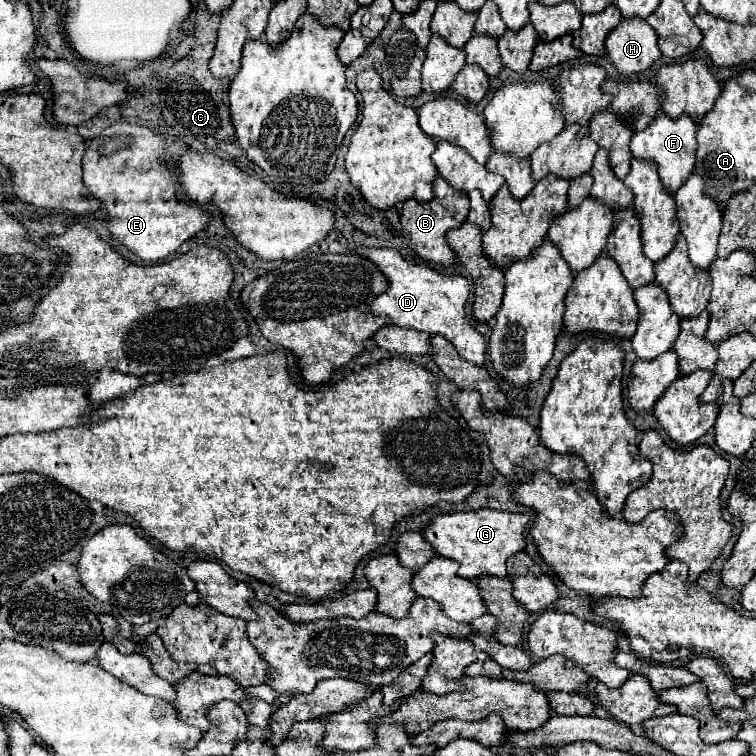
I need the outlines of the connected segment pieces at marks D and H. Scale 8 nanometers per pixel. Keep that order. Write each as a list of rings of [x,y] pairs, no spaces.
[[[358,249],[360,255],[370,257],[382,273],[388,277],[388,291],[372,301],[374,315],[388,315],[394,325],[408,327],[416,331],[426,331],[430,335],[446,337],[454,347],[458,347],[460,357],[474,365],[486,365],[488,343],[482,333],[476,331],[466,315],[466,301],[470,295],[470,285],[464,275],[444,275],[428,265],[408,263],[396,249]]]
[[[640,17],[622,19],[620,25],[608,33],[606,53],[622,75],[646,71],[662,57],[658,49],[658,35]]]

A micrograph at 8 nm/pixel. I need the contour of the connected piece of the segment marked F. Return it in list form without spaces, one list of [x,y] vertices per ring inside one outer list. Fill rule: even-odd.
[[[658,111],[654,121],[646,129],[634,133],[632,143],[630,143],[632,155],[638,157],[638,159],[652,159],[652,161],[656,161],[658,163],[658,175],[660,175],[664,187],[670,193],[676,193],[676,189],[684,185],[686,177],[690,177],[690,173],[694,169],[696,151],[698,151],[696,129],[698,127],[696,127],[694,119],[690,119],[688,113],[682,113],[678,119],[670,119],[666,113]]]

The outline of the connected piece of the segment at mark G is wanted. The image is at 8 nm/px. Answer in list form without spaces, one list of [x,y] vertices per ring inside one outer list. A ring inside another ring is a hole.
[[[478,509],[466,513],[438,515],[424,531],[424,539],[432,543],[438,555],[458,561],[458,575],[466,579],[476,579],[482,575],[506,577],[506,559],[514,553],[524,551],[526,531],[530,529],[530,515],[512,513],[512,511],[494,511]]]

